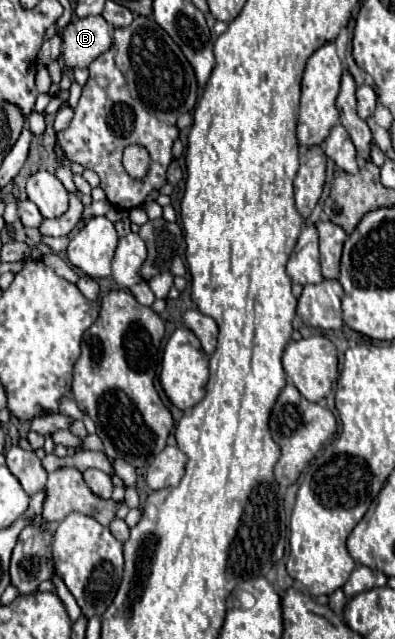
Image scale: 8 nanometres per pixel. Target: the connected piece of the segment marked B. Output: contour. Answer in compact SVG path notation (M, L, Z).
M102 16L74 18L60 34L60 54L68 68L88 68L102 52L112 46L114 26Z

